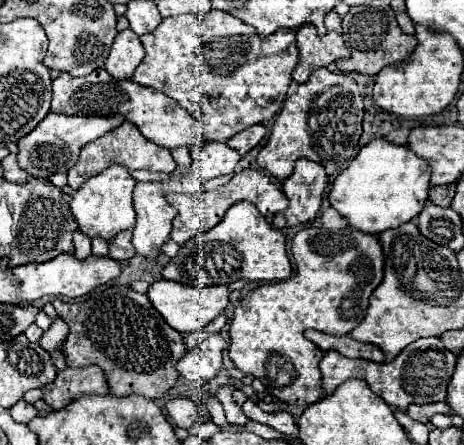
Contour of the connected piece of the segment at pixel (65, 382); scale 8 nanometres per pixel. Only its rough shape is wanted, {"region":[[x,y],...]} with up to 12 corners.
{"region":[[98,366],[66,368],[44,390],[44,402],[62,410],[88,394],[108,396]]}

